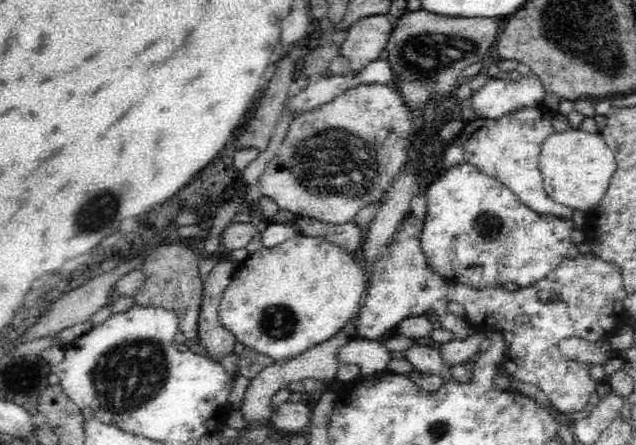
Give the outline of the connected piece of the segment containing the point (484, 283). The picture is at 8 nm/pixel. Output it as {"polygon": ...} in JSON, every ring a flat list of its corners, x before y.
{"polygon":[[470,164,442,170,442,174,430,186,424,188,424,196,428,206,424,230,420,236,422,252,426,254,428,266,442,278,446,278,450,286,464,284,472,290,482,290,502,288,506,282,514,282,518,284,518,288,530,288,538,284,538,280,550,276,550,272,554,272,554,268,562,264,572,244,574,220,540,216,532,212,526,204,518,202,518,198,498,180,486,176,482,170]]}

